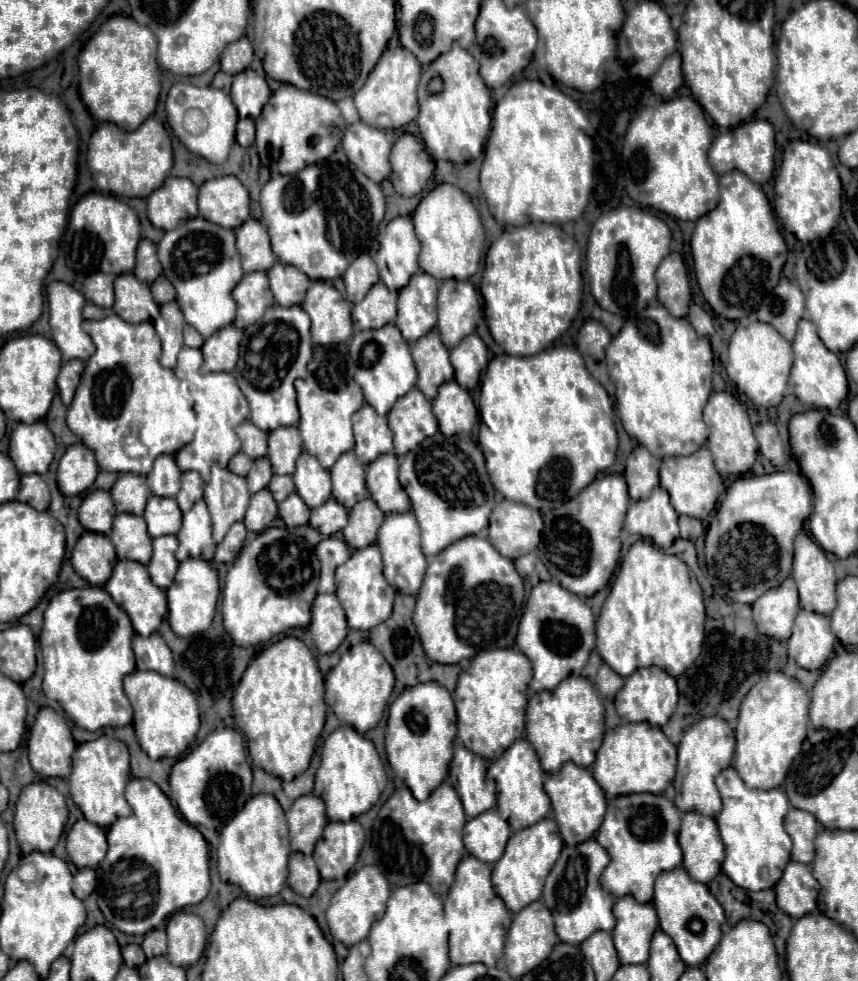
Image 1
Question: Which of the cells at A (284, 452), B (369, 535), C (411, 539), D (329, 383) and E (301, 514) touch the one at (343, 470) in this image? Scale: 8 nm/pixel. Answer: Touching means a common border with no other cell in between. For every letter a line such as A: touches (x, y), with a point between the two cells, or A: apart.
A: apart
B: touches (358, 502)
C: apart
D: touches (339, 456)
E: apart

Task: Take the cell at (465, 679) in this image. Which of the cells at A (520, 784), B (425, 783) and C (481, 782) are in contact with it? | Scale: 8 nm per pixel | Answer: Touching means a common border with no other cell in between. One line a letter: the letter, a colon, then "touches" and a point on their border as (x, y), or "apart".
A: touches (506, 750)
B: touches (456, 716)
C: touches (473, 752)

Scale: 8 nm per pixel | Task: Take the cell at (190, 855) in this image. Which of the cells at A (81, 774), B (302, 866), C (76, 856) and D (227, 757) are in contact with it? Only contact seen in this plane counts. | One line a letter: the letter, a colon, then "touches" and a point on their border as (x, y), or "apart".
A: touches (127, 803)
B: apart
C: touches (106, 843)
D: touches (180, 813)

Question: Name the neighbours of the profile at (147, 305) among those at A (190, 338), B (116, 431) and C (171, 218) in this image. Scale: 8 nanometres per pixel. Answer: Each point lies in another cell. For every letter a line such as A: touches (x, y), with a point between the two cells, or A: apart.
A: apart
B: touches (119, 316)
C: apart

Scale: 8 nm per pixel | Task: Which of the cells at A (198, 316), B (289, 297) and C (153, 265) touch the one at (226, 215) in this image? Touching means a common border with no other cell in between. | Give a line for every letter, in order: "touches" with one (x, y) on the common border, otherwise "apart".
A: touches (215, 223)
B: apart
C: apart

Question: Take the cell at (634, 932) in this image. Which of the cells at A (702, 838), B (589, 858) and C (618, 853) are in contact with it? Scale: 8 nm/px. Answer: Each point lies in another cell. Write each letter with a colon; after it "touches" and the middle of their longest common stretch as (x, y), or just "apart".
A: apart
B: touches (613, 914)
C: touches (634, 898)

